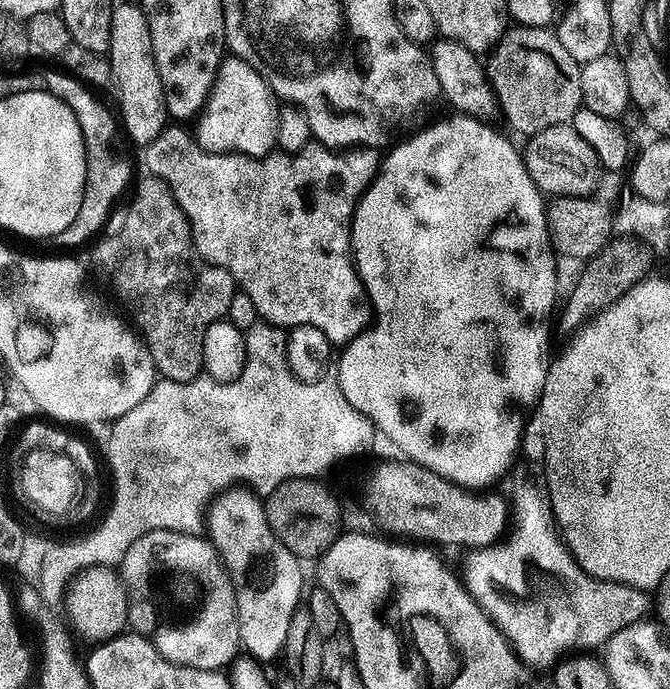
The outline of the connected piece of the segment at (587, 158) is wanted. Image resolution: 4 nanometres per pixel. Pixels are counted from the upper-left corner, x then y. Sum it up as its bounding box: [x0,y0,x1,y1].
[523,124,602,197]

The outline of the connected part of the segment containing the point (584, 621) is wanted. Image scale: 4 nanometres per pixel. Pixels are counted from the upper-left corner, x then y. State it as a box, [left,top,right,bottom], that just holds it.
[462,479,649,670]

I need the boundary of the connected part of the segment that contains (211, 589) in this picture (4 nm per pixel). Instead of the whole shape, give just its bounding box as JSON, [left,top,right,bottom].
[118,528,242,670]

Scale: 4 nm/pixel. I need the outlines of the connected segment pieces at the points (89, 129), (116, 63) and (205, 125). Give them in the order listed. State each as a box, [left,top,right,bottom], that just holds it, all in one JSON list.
[[54,79,134,250],[106,3,169,146],[194,55,278,158]]

